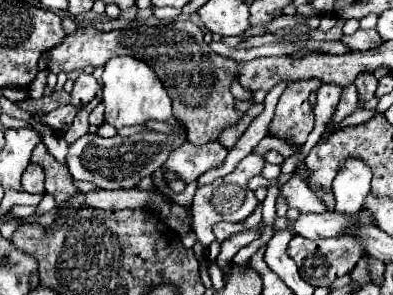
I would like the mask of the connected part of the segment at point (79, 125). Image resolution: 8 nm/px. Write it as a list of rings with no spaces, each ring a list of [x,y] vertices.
[[[95,97],[91,103],[87,103],[85,107],[81,107],[81,109],[77,111],[75,121],[71,123],[71,127],[69,127],[69,129],[67,129],[67,133],[63,135],[67,143],[73,143],[75,139],[79,139],[81,135],[85,135],[85,133],[89,131],[89,113],[91,113],[99,103],[101,103],[101,99],[99,99],[99,97]]]

